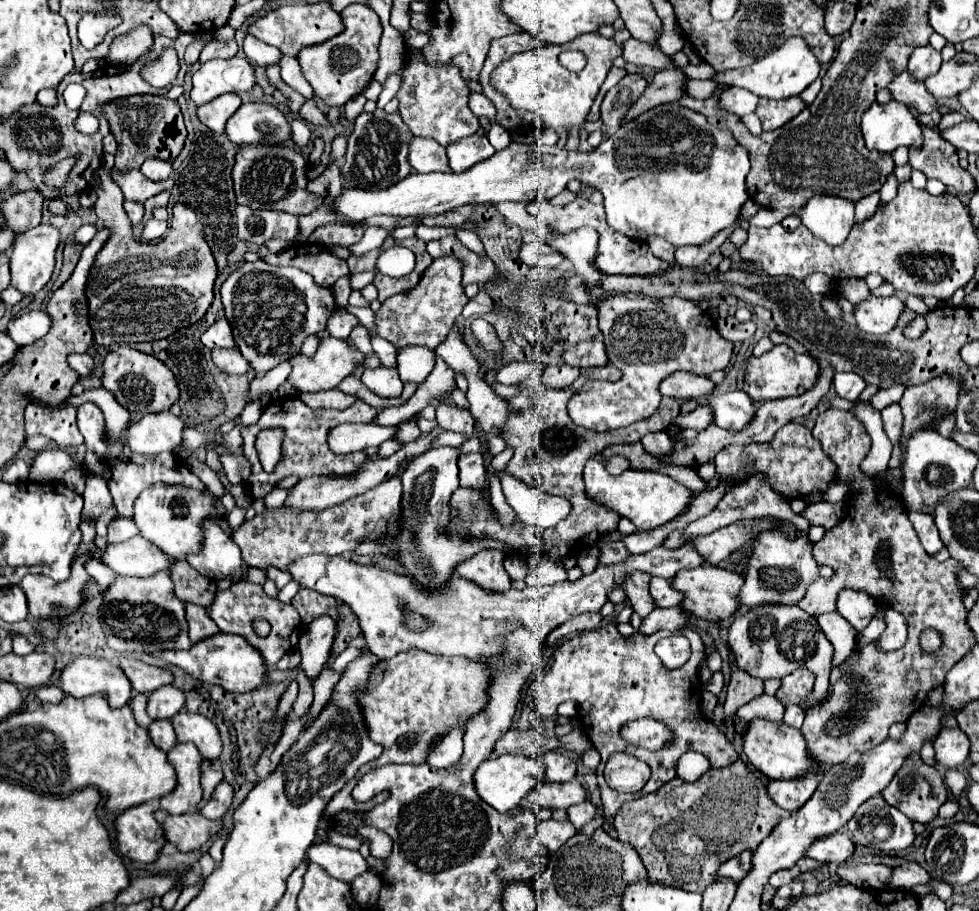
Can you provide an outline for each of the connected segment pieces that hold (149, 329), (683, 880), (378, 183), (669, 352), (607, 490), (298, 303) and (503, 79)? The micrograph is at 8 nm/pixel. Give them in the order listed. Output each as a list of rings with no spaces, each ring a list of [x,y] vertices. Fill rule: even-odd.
[[[102,167],[98,169],[96,181],[98,181],[98,183],[94,185],[94,191],[96,191],[98,199],[96,199],[96,205],[94,205],[94,209],[96,209],[96,215],[102,219],[102,225],[108,225],[108,229],[112,231],[112,235],[110,235],[110,239],[106,241],[104,249],[100,251],[100,255],[96,257],[96,263],[92,265],[92,271],[90,271],[90,281],[88,281],[90,327],[92,327],[92,331],[94,331],[94,341],[96,341],[98,345],[104,345],[104,347],[108,347],[108,345],[114,345],[114,343],[156,341],[156,339],[164,339],[164,337],[172,335],[172,333],[174,333],[176,329],[180,329],[180,327],[188,327],[188,325],[196,323],[196,321],[198,321],[198,319],[200,319],[200,317],[206,313],[206,309],[210,307],[210,303],[212,303],[212,299],[214,299],[212,287],[214,287],[214,279],[216,279],[216,261],[214,261],[214,257],[212,257],[212,253],[210,253],[210,247],[208,247],[208,243],[206,243],[206,239],[204,239],[204,233],[202,233],[202,223],[198,221],[196,213],[194,213],[190,207],[186,207],[186,205],[176,205],[176,207],[172,209],[172,225],[170,225],[170,231],[168,231],[168,235],[166,235],[166,237],[162,237],[162,239],[158,239],[158,241],[154,241],[154,243],[140,241],[140,239],[132,237],[132,225],[130,225],[130,219],[128,219],[126,211],[122,209],[124,195],[122,195],[122,189],[120,189],[120,185],[118,185],[118,183],[112,179],[112,175],[110,175],[106,169],[102,169]]]
[[[738,759],[724,769],[708,769],[694,783],[674,777],[658,791],[624,803],[614,815],[614,827],[620,841],[634,845],[650,881],[702,893],[722,863],[744,849],[756,849],[788,815],[766,797],[764,777]]]
[[[378,109],[378,115],[366,111],[360,113],[354,121],[354,131],[348,137],[346,163],[342,167],[344,183],[352,189],[386,189],[408,177],[412,171],[408,165],[408,141],[412,137],[414,135],[398,113],[384,115],[382,109]]]
[[[550,227],[538,231],[542,231],[542,241],[546,241],[572,263],[576,275],[582,277],[588,293],[600,297],[596,309],[606,353],[610,363],[622,371],[622,377],[616,382],[589,380],[570,399],[568,413],[576,425],[592,431],[628,427],[630,423],[650,417],[660,407],[660,381],[664,381],[664,377],[676,371],[710,375],[712,371],[726,369],[730,365],[732,343],[722,339],[712,317],[694,301],[686,301],[680,297],[660,301],[638,293],[616,295],[604,291],[598,279],[602,279],[606,273],[600,273],[600,269],[592,265],[598,243],[598,233],[592,227],[580,227],[570,233],[556,233]]]
[[[590,459],[584,467],[584,481],[586,481],[586,493],[594,501],[600,501],[600,505],[608,505],[608,509],[616,511],[622,517],[628,517],[640,531],[654,529],[658,525],[668,523],[676,515],[680,515],[686,505],[692,491],[680,483],[676,483],[672,477],[658,473],[658,471],[632,471],[626,469],[622,475],[610,475],[606,465],[598,459]]]
[[[246,261],[228,275],[220,289],[226,319],[232,325],[236,345],[254,371],[264,375],[284,361],[286,353],[298,353],[298,345],[310,333],[326,329],[326,321],[336,309],[332,289],[314,283],[312,275],[296,267],[272,267],[264,261]]]
[[[588,33],[576,37],[568,45],[544,45],[532,51],[512,55],[492,73],[492,85],[510,99],[512,107],[536,113],[560,137],[566,137],[572,129],[584,127],[584,117],[588,115],[588,109],[592,107],[600,85],[604,83],[610,67],[614,65],[614,59],[620,55],[622,49],[614,43],[614,39],[606,39],[600,33]],[[561,49],[582,51],[588,57],[588,65],[580,73],[570,73],[558,63]]]

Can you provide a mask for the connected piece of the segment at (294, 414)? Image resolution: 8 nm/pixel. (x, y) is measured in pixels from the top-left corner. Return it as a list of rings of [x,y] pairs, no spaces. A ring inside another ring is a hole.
[[[282,397],[282,399],[276,399],[274,403],[270,403],[264,409],[258,423],[242,427],[244,455],[252,463],[252,475],[248,479],[248,489],[250,489],[252,497],[264,497],[266,493],[270,493],[276,487],[276,483],[280,479],[284,479],[288,475],[296,475],[296,477],[302,479],[302,477],[312,477],[312,475],[348,475],[348,473],[354,473],[366,461],[366,455],[362,451],[348,453],[348,455],[334,455],[326,445],[326,435],[338,423],[348,423],[348,421],[350,423],[370,423],[374,419],[374,415],[376,415],[376,409],[372,409],[364,401],[356,401],[354,405],[350,405],[344,411],[340,411],[340,409],[316,409],[314,411],[308,405],[304,405],[298,397]],[[262,427],[284,427],[286,429],[286,437],[284,437],[284,443],[282,443],[282,457],[280,457],[280,461],[278,461],[278,465],[272,473],[266,473],[262,469],[258,453],[254,449],[256,433]],[[336,457],[338,457],[338,467],[334,467]]]

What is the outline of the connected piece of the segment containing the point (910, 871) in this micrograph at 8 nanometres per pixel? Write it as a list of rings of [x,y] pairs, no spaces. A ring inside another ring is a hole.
[[[906,861],[904,865],[896,867],[894,877],[890,881],[890,889],[912,889],[914,885],[926,885],[930,881],[930,873],[918,861]]]

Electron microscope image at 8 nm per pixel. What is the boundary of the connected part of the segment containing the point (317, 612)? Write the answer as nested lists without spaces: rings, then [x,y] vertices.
[[[300,589],[294,599],[292,599],[294,609],[300,613],[304,623],[310,623],[312,619],[328,613],[332,617],[338,619],[338,611],[336,611],[336,599],[316,593],[314,589]]]

